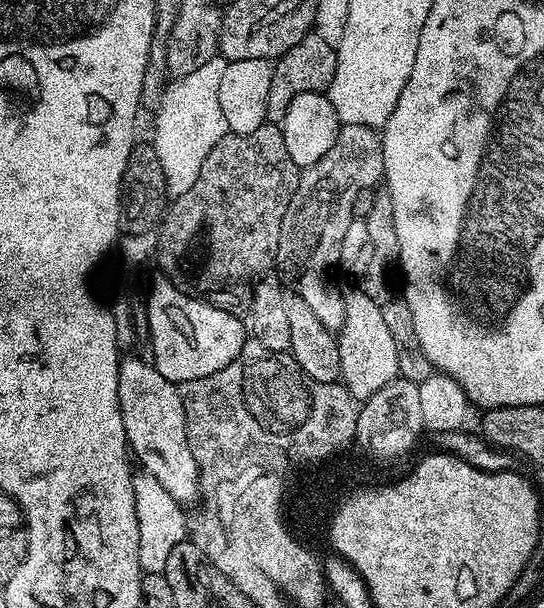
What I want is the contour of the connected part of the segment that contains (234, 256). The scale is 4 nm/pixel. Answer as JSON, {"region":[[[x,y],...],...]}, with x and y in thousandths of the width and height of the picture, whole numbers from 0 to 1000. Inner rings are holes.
{"region":[[[487,201],[472,214],[465,214],[458,220],[443,220],[441,224],[419,220],[406,227],[406,234],[386,238],[377,266],[369,273],[369,286],[362,286],[362,299],[355,299],[355,306],[347,306],[347,313],[340,313],[340,319],[324,322],[313,331],[316,334],[314,344],[309,345],[300,370],[289,375],[290,401],[285,408],[283,426],[292,428],[290,446],[325,469],[340,485],[355,487],[362,493],[379,493],[382,500],[399,503],[415,513],[426,513],[430,520],[452,521],[461,510],[461,482],[476,456],[496,442],[491,439],[500,439],[506,434],[506,413],[513,403],[517,372],[531,332],[550,304],[551,281],[553,278],[539,266],[539,260],[531,260],[531,247],[524,247],[520,212],[509,204]]]}

